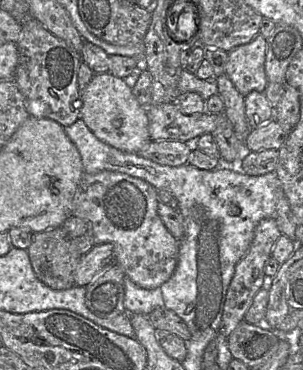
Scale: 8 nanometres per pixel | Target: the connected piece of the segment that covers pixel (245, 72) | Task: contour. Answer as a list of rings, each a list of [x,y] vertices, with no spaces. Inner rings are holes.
[[[258,35],[251,42],[238,46],[228,52],[225,74],[234,84],[239,93],[244,97],[252,91],[264,93],[269,83],[265,72],[266,48],[266,38]]]

